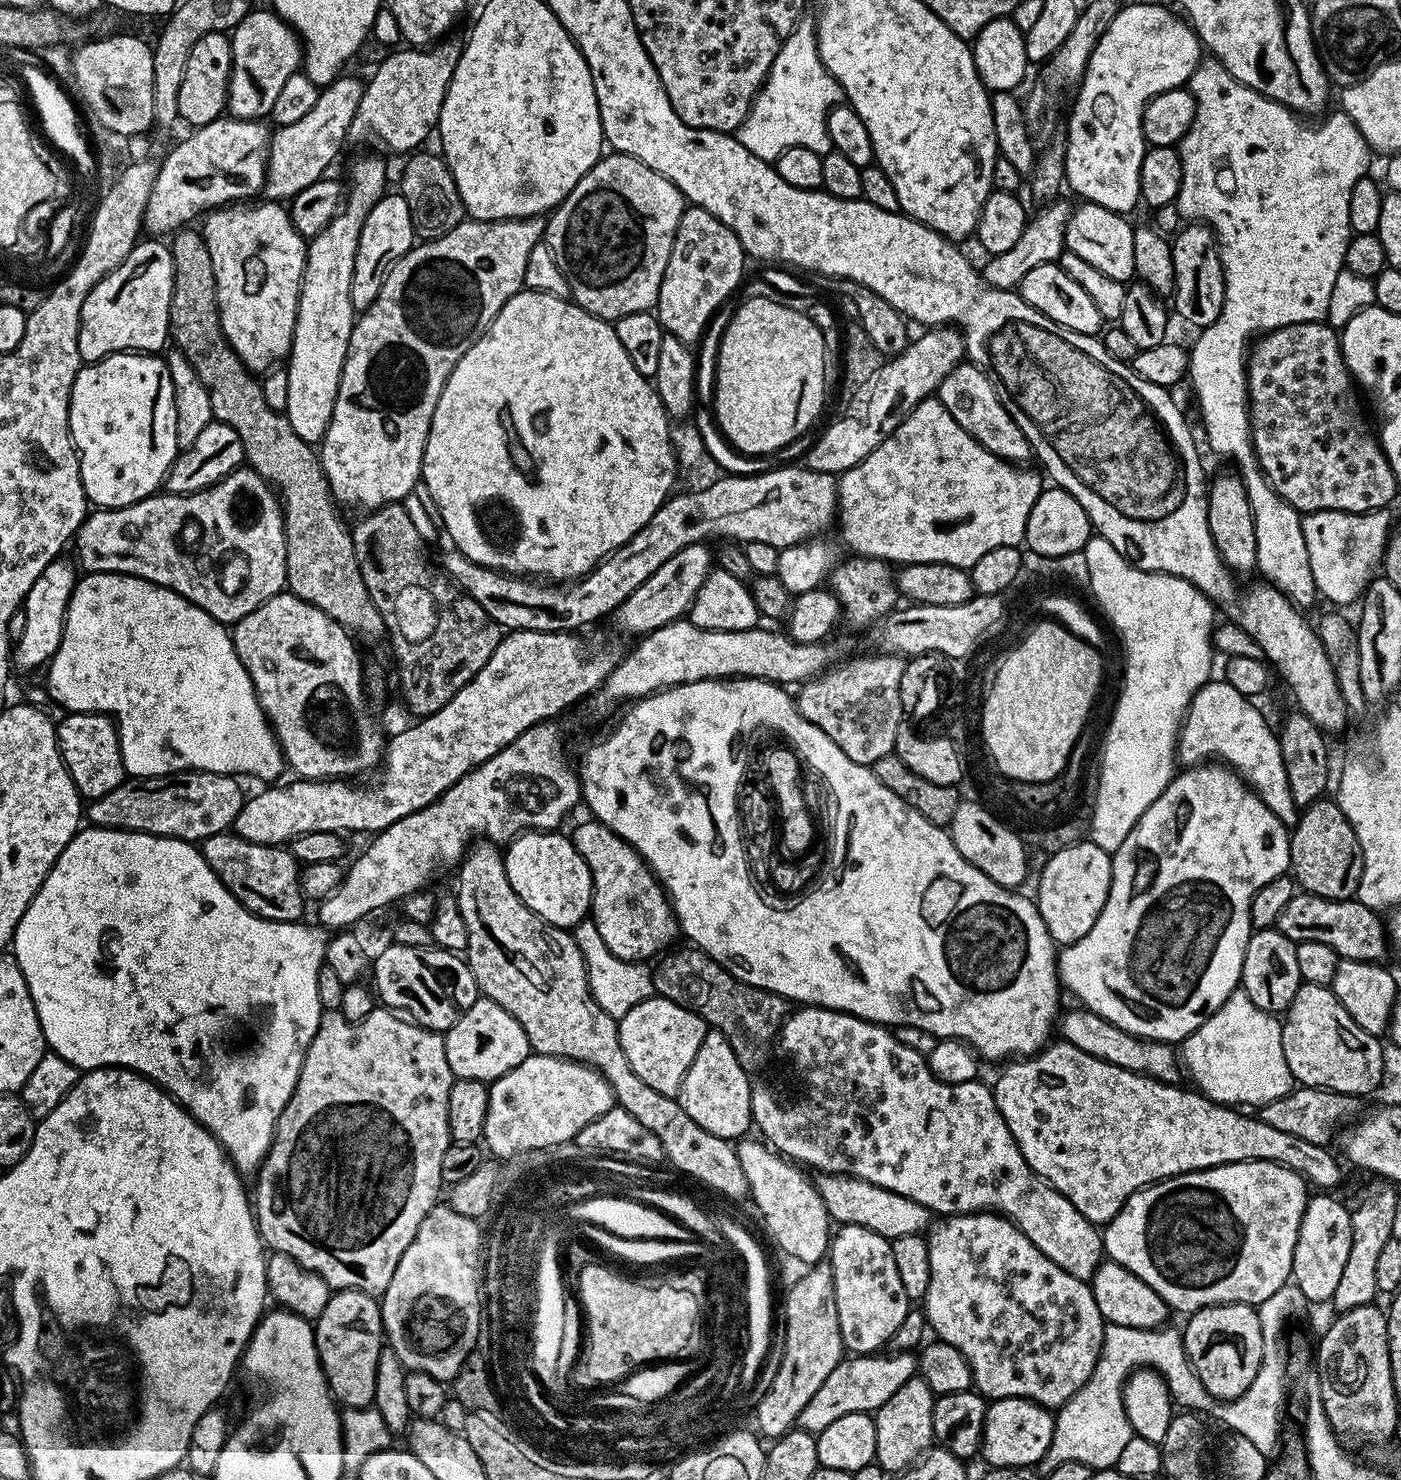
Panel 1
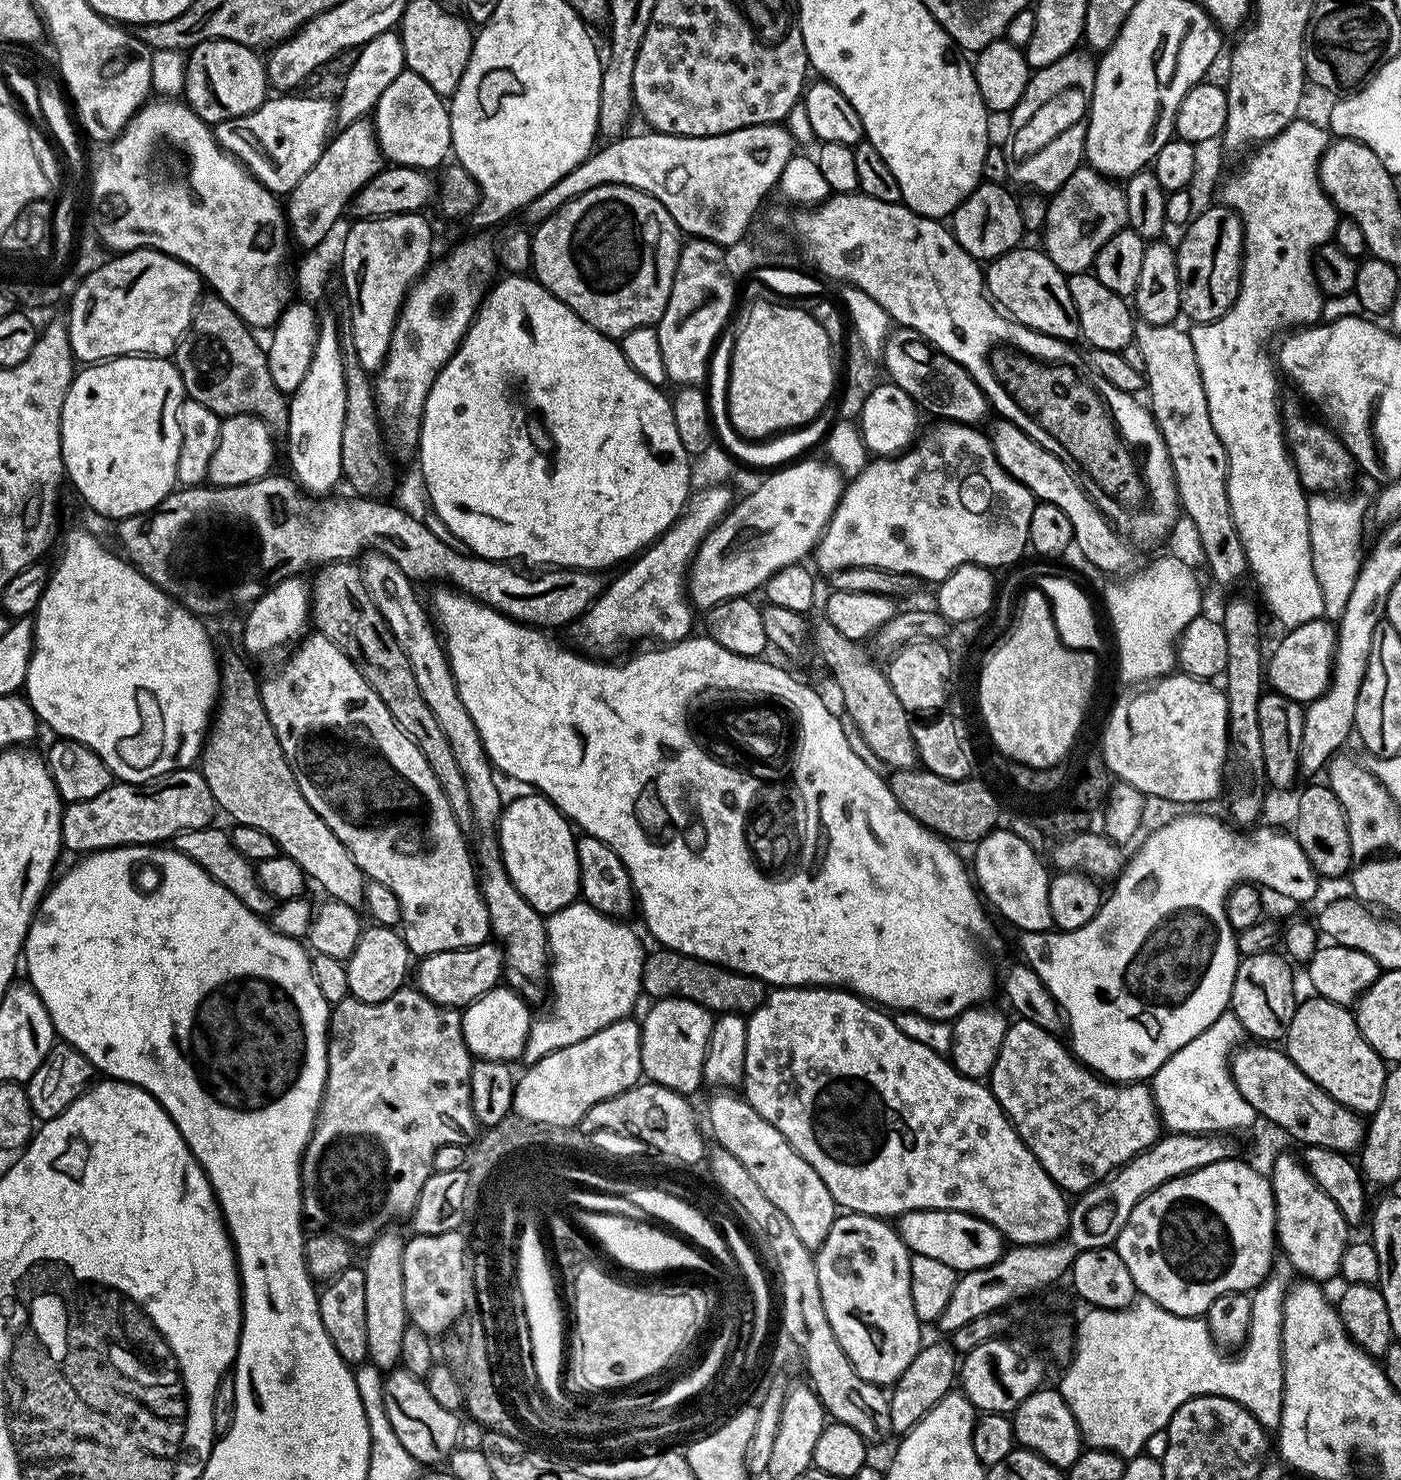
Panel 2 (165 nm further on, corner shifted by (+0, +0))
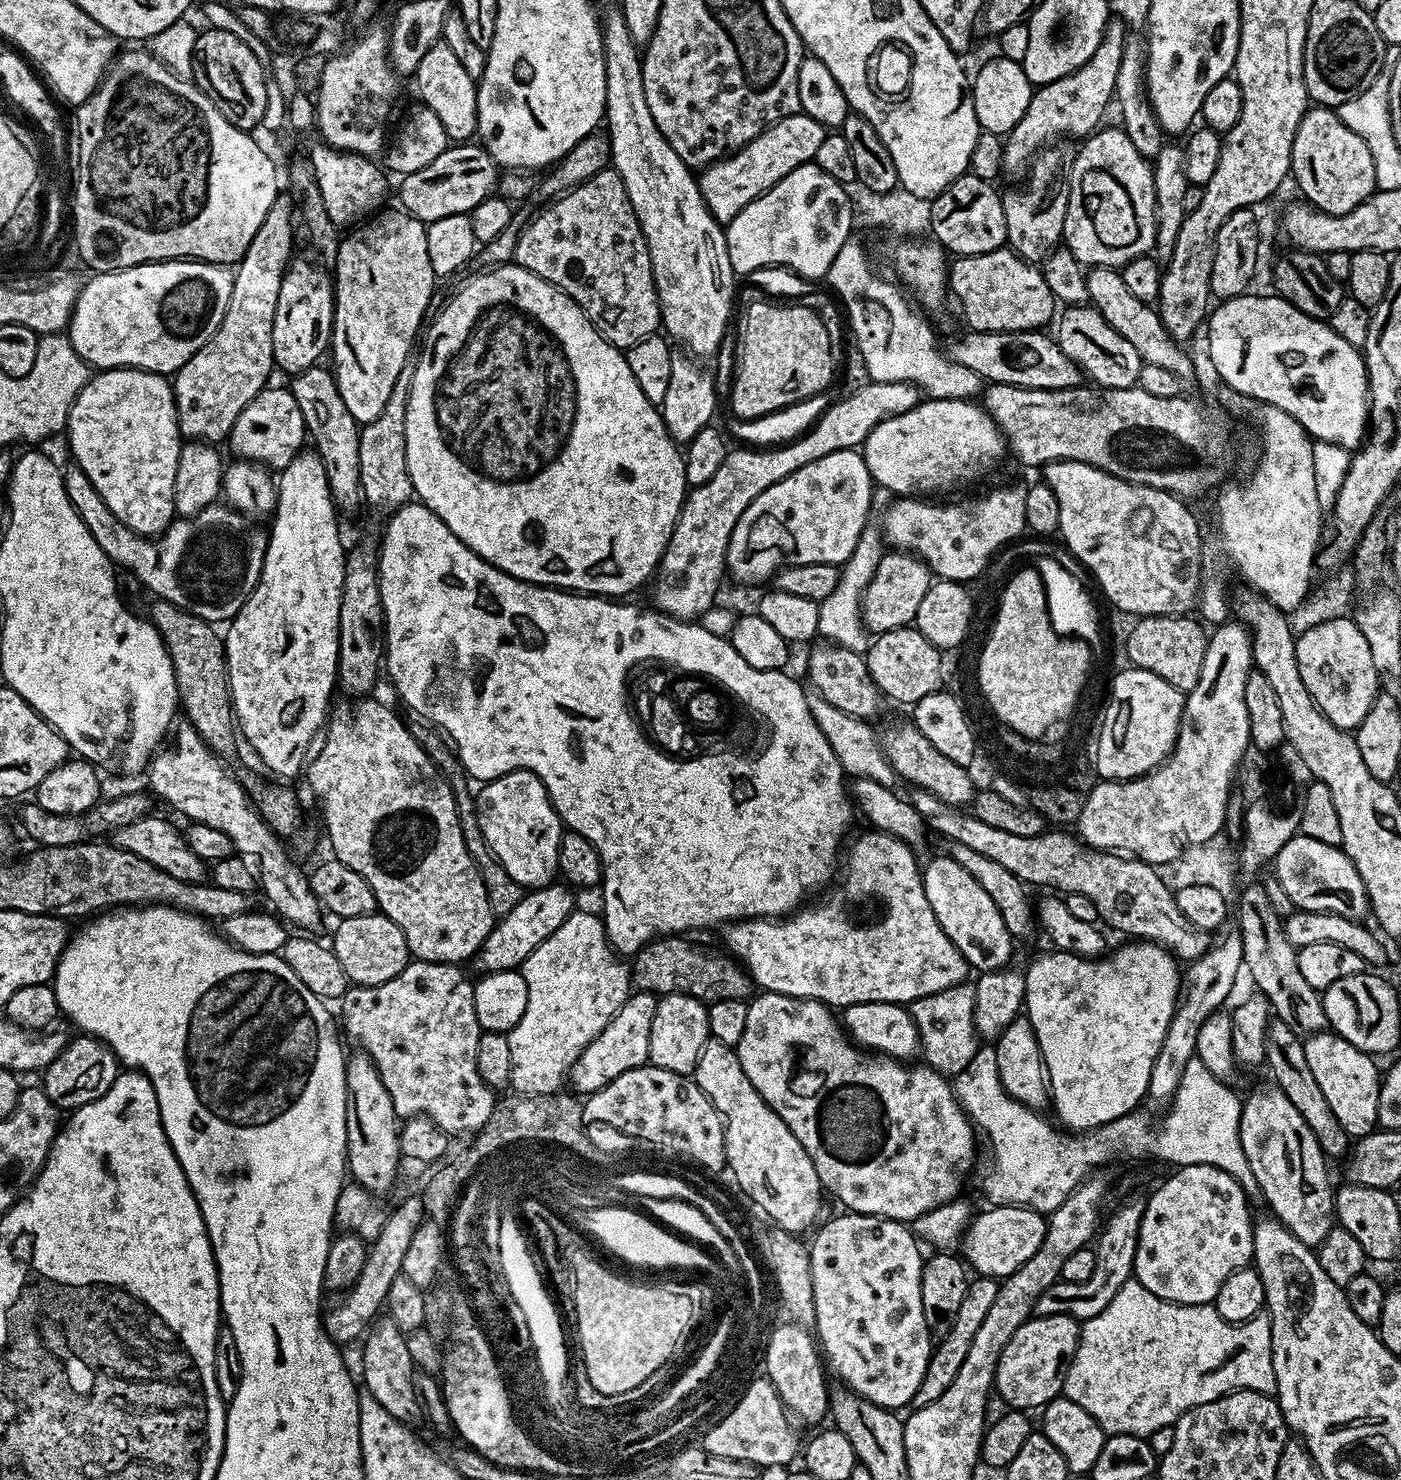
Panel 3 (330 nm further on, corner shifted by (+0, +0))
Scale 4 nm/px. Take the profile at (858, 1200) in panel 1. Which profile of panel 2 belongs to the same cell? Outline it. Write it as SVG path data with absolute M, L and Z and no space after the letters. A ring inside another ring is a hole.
M914 1210L898 1217L894 1227L900 1233L909 1253L938 1258L946 1262L946 1266L950 1266L957 1274L990 1266L998 1262L1006 1251L1006 1241L997 1228L990 1226L990 1222L965 1212Z

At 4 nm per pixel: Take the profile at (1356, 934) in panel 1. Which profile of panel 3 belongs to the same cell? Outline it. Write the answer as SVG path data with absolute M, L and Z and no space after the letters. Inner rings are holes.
M916 790L912 794L911 804L929 829L941 832L947 841L970 846L975 853L998 862L1025 886L1045 884L1048 890L1059 890L1064 894L1077 892L1090 898L1100 920L1116 932L1125 932L1128 935L1125 937L1161 944L1182 962L1200 959L1216 941L1213 933L1194 926L1178 912L1175 893L1166 888L1157 877L1154 865L1145 860L1119 851L1090 848L1068 830L1045 830L1030 838L1022 838L1022 834L1006 834L1006 830L997 830L995 826L976 819L975 815L963 816L959 807L942 802L942 798L936 798L930 792Z

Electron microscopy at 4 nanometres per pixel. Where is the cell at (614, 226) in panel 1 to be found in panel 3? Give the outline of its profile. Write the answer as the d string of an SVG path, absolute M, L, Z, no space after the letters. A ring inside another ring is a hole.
M609 166L603 172L594 174L594 178L590 178L584 184L580 184L571 192L565 192L563 196L559 197L555 202L549 203L539 213L538 211L533 215L532 221L525 226L523 234L518 238L518 246L516 247L516 254L514 257L515 263L519 264L521 268L530 270L538 278L542 278L548 284L553 284L555 288L560 289L579 306L583 312L591 320L592 324L600 331L615 348L627 350L632 348L638 342L642 342L642 338L653 335L661 327L662 321L660 319L660 303L658 302L658 294L656 293L656 283L654 282L654 274L650 266L650 250L644 241L644 235L640 229L638 218L634 214L634 210L630 206L627 194L624 193L622 186L622 178L617 174L616 169Z

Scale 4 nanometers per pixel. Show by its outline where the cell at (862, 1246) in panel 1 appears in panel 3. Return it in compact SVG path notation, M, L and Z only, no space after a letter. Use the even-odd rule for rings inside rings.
M857 1212L843 1215L824 1225L821 1223L815 1229L816 1237L810 1240L808 1257L816 1311L814 1336L827 1363L836 1367L837 1374L844 1379L841 1381L853 1392L883 1408L907 1409L914 1398L914 1390L922 1386L934 1347L934 1337L926 1326L922 1310L925 1257L920 1256L921 1245L907 1223L881 1216L863 1216Z

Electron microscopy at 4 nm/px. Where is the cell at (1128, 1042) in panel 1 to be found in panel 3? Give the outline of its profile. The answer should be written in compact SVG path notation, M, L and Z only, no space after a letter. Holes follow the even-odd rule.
M948 854L936 856L922 868L926 902L930 902L930 910L934 910L934 918L938 918L938 926L954 942L954 946L962 954L969 969L981 972L999 972L1009 967L1014 939L1007 932L998 907L982 886L966 870L951 859Z

